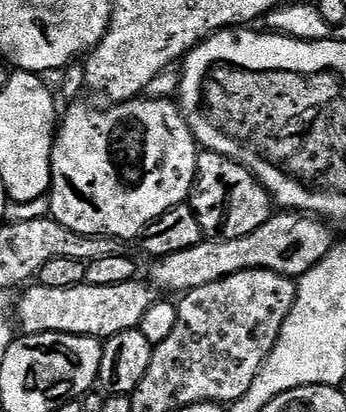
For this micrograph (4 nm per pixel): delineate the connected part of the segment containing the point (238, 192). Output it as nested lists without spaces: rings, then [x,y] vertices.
[[[200,152],[195,168],[195,182],[191,188],[189,204],[193,215],[197,215],[197,223],[201,223],[201,231],[204,238],[216,241],[228,241],[229,239],[241,239],[257,227],[261,227],[273,216],[273,202],[271,194],[262,182],[258,180],[244,165],[238,165],[233,159],[229,159],[220,153]]]

